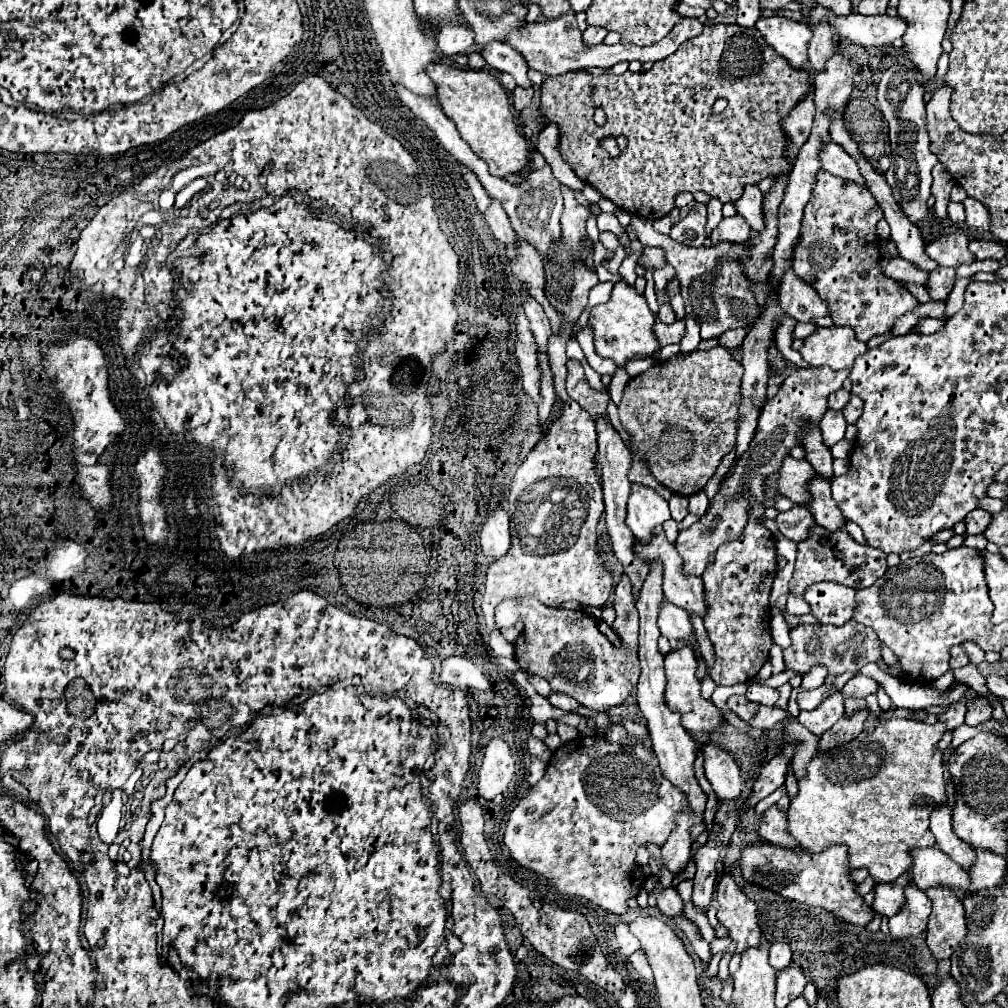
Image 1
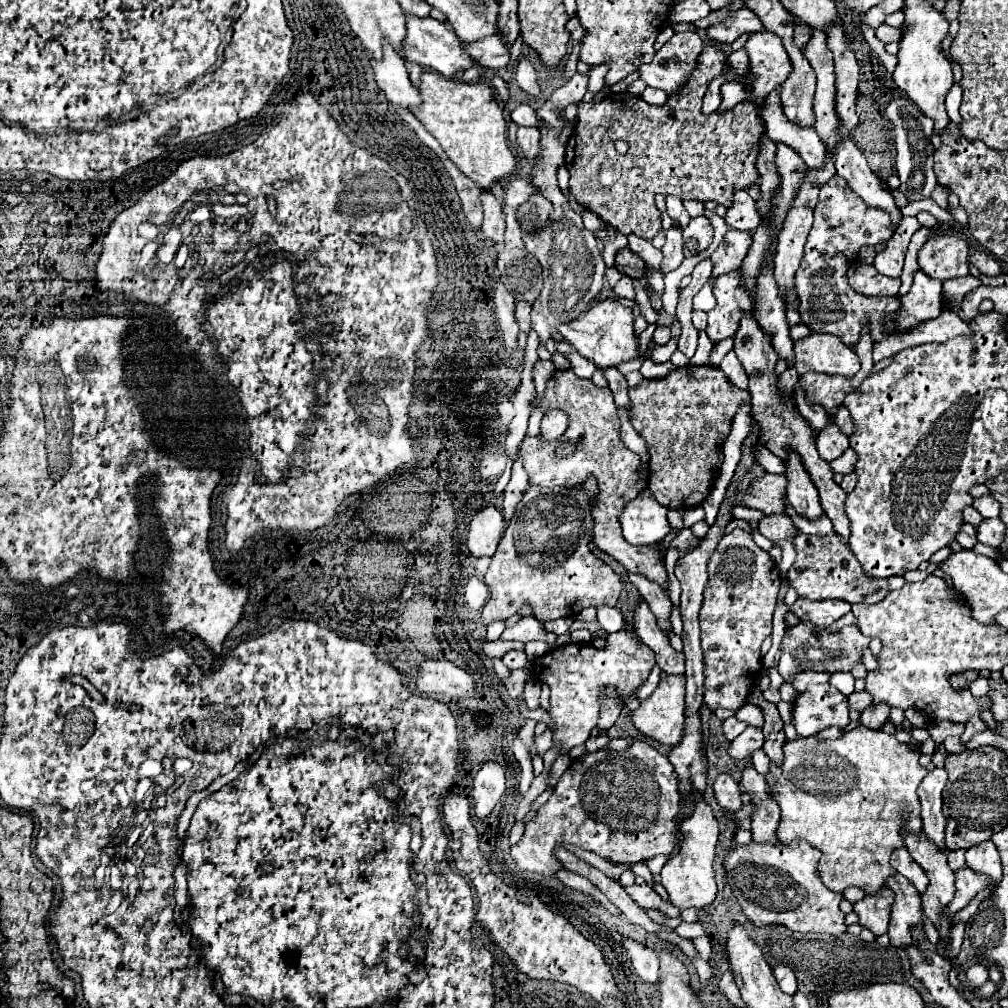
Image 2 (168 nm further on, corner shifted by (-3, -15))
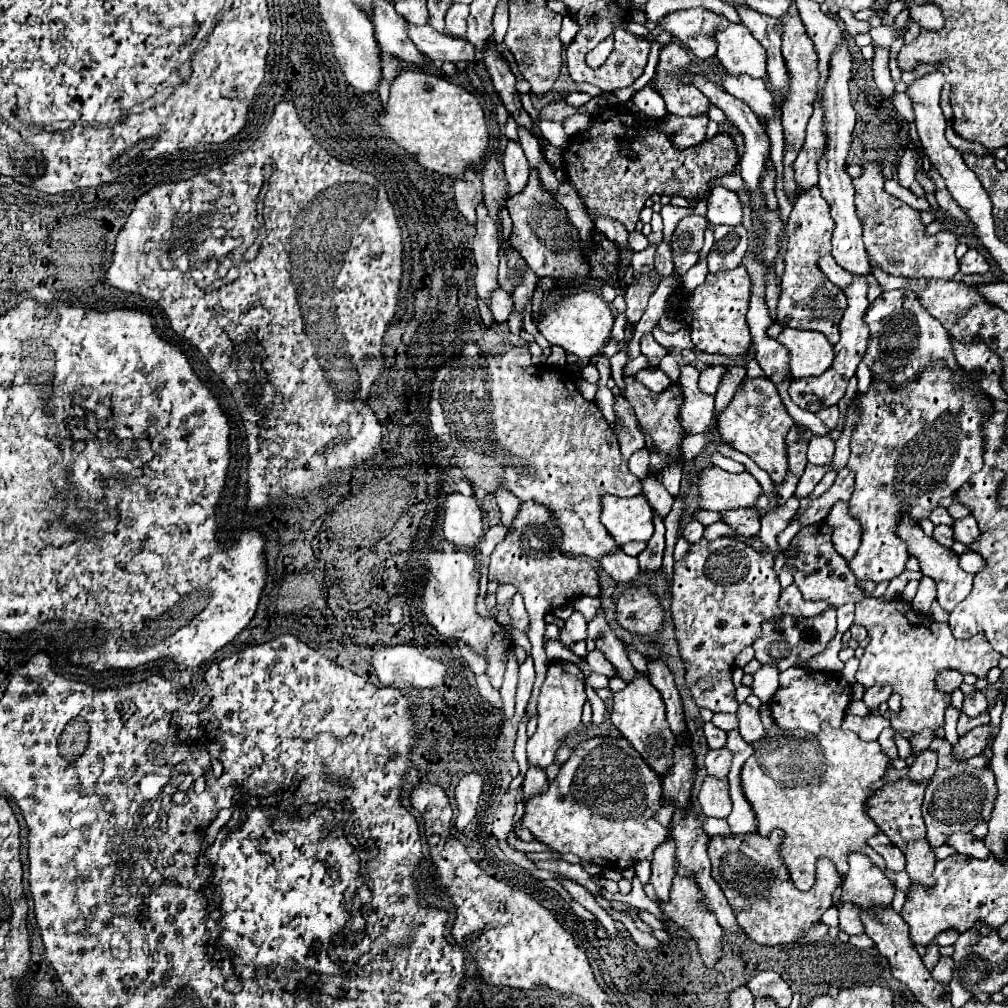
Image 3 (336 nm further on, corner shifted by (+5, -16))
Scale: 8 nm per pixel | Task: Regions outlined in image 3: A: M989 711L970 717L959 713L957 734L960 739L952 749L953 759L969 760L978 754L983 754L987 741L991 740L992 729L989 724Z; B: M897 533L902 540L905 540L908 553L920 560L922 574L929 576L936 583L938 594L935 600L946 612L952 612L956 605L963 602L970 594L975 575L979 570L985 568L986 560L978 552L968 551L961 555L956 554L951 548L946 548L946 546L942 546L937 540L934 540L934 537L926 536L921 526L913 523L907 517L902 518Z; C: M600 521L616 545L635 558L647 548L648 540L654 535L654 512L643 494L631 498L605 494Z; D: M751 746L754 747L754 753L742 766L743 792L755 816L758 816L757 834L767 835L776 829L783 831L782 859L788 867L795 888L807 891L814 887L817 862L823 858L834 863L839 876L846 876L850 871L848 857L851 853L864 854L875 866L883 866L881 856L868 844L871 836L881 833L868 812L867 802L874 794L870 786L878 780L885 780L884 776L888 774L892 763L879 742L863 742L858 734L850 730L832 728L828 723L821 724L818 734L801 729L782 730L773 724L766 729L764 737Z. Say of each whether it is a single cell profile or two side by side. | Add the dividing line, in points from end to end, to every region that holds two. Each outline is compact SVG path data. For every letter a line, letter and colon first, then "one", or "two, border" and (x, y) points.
A: two, border (988, 723), (985, 722), (973, 727), (960, 737)
B: two, border (959, 555), (958, 565), (963, 570), (975, 574)
C: two, border (646, 543), (640, 540), (632, 540), (623, 543), (619, 547)
D: one

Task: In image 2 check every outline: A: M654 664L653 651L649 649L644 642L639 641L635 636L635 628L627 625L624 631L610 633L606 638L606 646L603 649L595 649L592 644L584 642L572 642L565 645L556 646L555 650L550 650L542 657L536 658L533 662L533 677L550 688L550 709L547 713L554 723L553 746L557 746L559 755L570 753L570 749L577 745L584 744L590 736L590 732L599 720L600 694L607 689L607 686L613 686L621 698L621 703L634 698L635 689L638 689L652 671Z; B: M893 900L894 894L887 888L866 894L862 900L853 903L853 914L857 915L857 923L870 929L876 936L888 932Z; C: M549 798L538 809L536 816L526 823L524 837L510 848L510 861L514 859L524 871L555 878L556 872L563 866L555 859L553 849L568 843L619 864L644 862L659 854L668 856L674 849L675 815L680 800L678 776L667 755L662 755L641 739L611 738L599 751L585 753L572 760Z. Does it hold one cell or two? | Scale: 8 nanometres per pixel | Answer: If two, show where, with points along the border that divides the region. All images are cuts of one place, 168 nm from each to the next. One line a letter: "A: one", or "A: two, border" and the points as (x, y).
A: one
B: one
C: one

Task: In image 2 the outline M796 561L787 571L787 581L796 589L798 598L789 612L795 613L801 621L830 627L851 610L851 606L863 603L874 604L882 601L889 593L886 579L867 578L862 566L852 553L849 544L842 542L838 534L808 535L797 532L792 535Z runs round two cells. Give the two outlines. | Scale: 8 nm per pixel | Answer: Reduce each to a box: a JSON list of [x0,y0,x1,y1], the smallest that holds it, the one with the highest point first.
[[787,532,889,606],[789,596,850,627]]

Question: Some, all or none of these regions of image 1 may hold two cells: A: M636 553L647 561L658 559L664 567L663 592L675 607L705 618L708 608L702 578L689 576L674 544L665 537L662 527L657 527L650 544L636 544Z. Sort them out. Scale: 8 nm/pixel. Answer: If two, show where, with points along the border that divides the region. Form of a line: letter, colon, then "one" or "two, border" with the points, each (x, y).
A: one

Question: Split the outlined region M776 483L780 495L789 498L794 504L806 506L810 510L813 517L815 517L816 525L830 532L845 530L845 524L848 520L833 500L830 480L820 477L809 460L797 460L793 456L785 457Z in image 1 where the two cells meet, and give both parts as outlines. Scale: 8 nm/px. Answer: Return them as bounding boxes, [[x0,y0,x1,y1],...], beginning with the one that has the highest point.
[[778,456,819,506],[806,477,848,532]]

